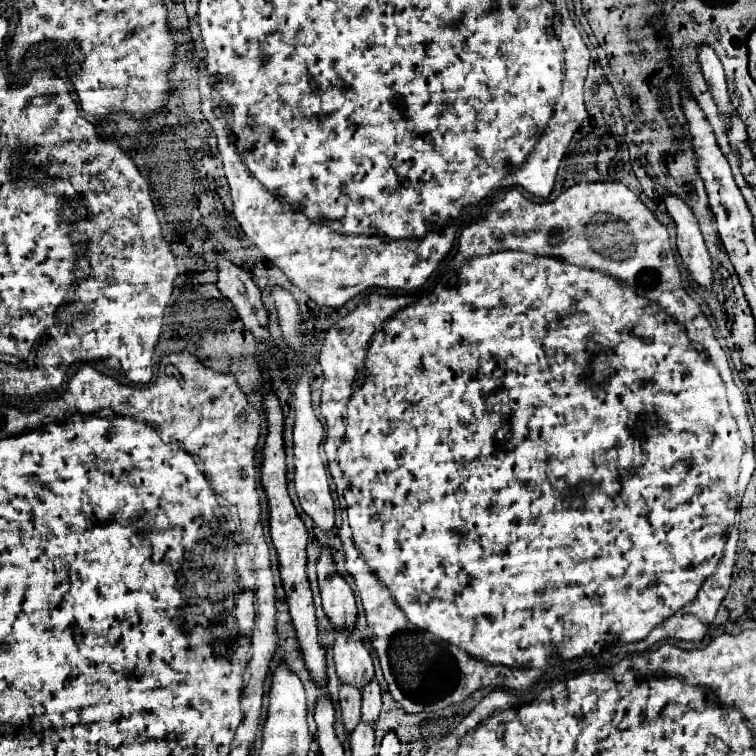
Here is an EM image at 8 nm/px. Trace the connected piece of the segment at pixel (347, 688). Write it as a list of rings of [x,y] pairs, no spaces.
[[[341,683],[339,703],[341,703],[341,715],[343,715],[345,731],[351,733],[353,725],[357,725],[357,721],[361,719],[361,691],[357,691],[355,685]]]

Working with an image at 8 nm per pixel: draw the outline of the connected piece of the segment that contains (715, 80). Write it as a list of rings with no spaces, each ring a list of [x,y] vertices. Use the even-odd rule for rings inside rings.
[[[701,47],[699,49],[699,65],[701,65],[703,77],[709,85],[709,89],[713,91],[719,113],[731,115],[733,109],[729,107],[729,95],[727,95],[727,87],[725,87],[725,73],[723,73],[721,61],[717,59],[717,55],[713,53],[711,47]]]

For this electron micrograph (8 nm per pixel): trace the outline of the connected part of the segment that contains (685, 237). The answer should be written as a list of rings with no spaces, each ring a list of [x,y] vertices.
[[[667,193],[665,199],[667,199],[665,201],[667,211],[677,225],[677,251],[679,251],[687,271],[691,273],[691,277],[703,291],[713,293],[711,257],[703,243],[703,237],[701,237],[701,231],[697,225],[697,217],[679,197]]]

